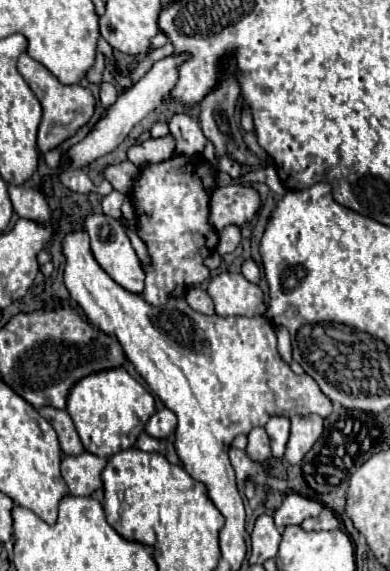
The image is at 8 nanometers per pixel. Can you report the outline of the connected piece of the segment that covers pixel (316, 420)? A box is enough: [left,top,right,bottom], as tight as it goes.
[285,415,323,465]

